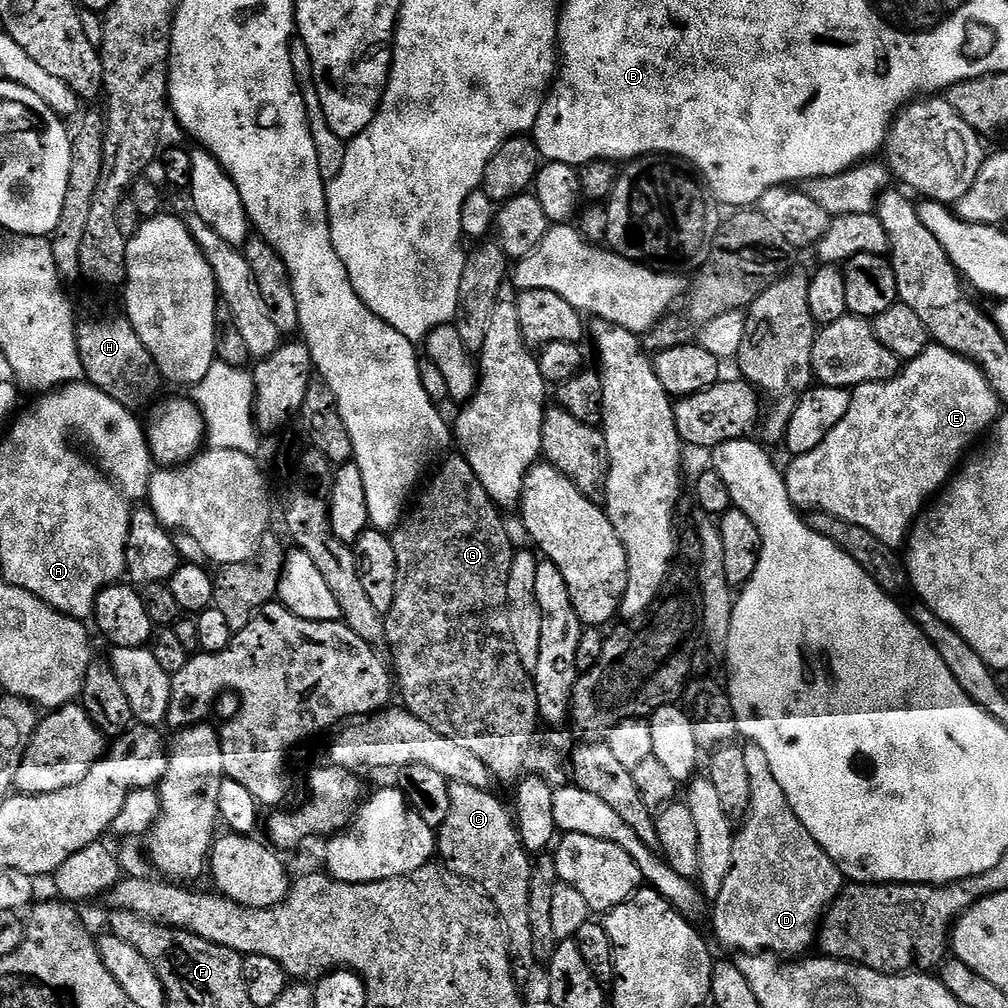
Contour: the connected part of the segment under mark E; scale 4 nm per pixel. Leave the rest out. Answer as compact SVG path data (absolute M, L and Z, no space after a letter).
M929 346L920 355L911 357L893 380L854 389L846 418L826 434L822 446L799 453L793 459L796 461L786 468L788 496L797 509L829 512L846 522L854 522L854 526L862 526L862 530L870 530L886 546L899 549L929 501L961 467L964 451L995 425L1001 412L996 391L975 362L949 348Z

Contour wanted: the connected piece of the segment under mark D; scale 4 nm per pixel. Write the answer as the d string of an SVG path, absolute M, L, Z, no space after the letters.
M751 742L743 745L746 754L746 766L750 773L750 802L748 803L748 814L744 817L739 825L736 841L734 842L734 858L730 866L730 874L726 874L726 883L722 886L722 894L718 894L718 898L714 901L716 908L712 912L712 928L716 931L716 936L728 948L737 948L740 954L771 954L781 958L800 958L805 955L804 951L808 947L815 945L818 940L818 929L820 921L824 919L826 909L836 901L836 896L840 893L840 889L845 887L846 877L841 872L840 867L830 858L830 854L826 854L826 850L822 850L822 846L818 846L818 842L810 834L810 830L806 830L806 826L802 826L802 822L798 818L798 814L794 814L794 810L790 806L790 802L786 798L786 790L782 790L782 786L778 786L778 778L774 778L774 770L770 770L770 761L766 758L766 750L762 750L762 746Z

